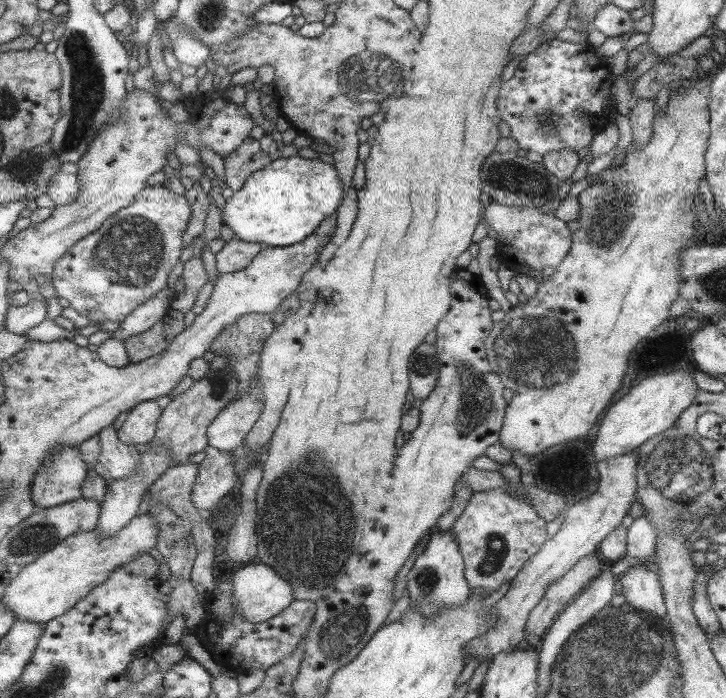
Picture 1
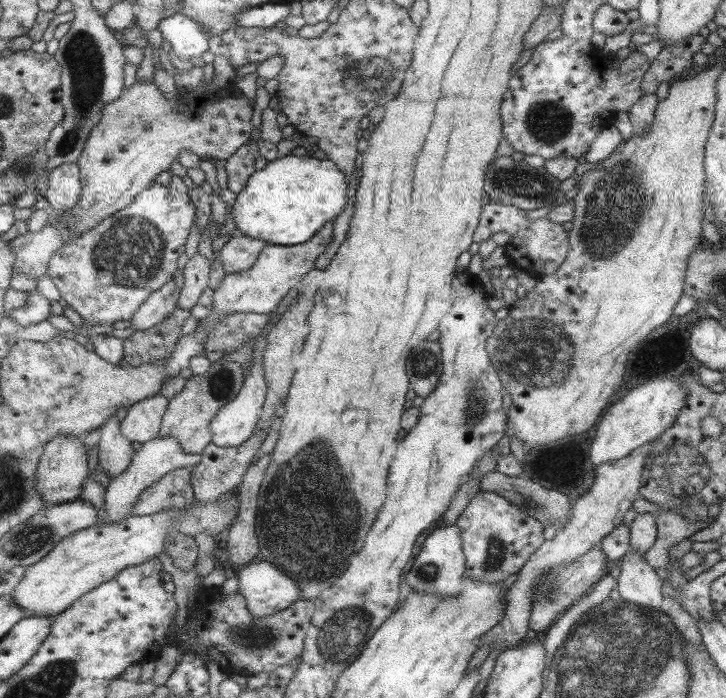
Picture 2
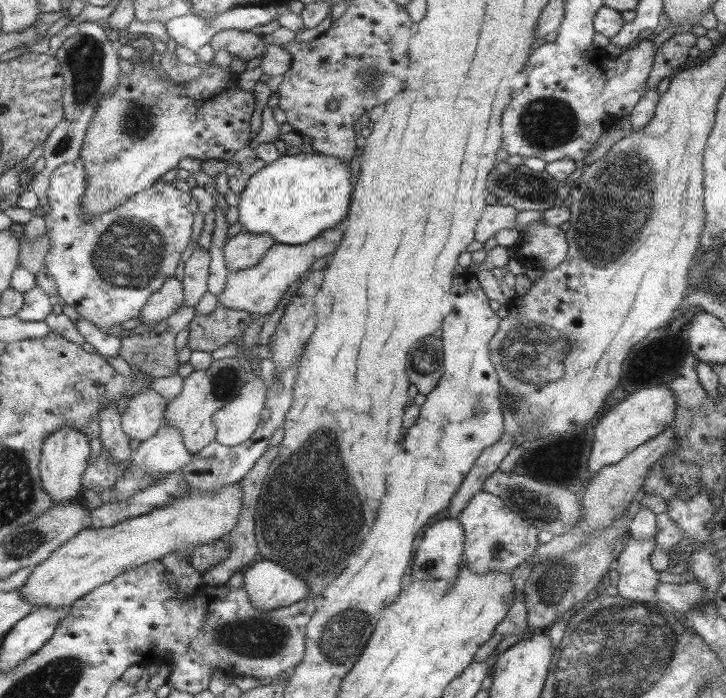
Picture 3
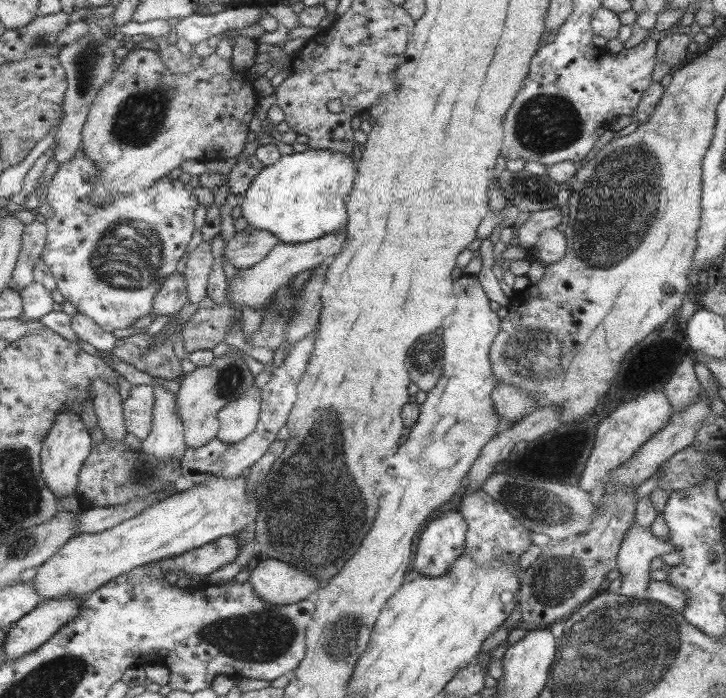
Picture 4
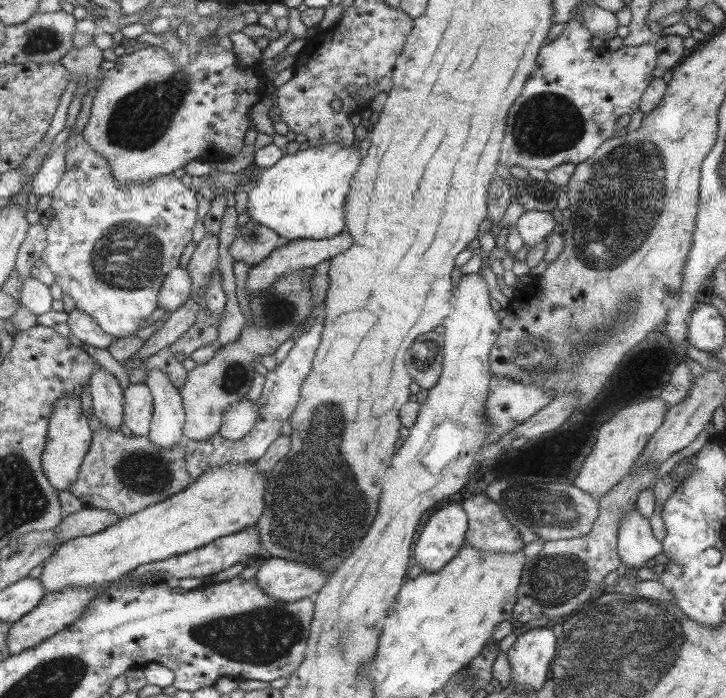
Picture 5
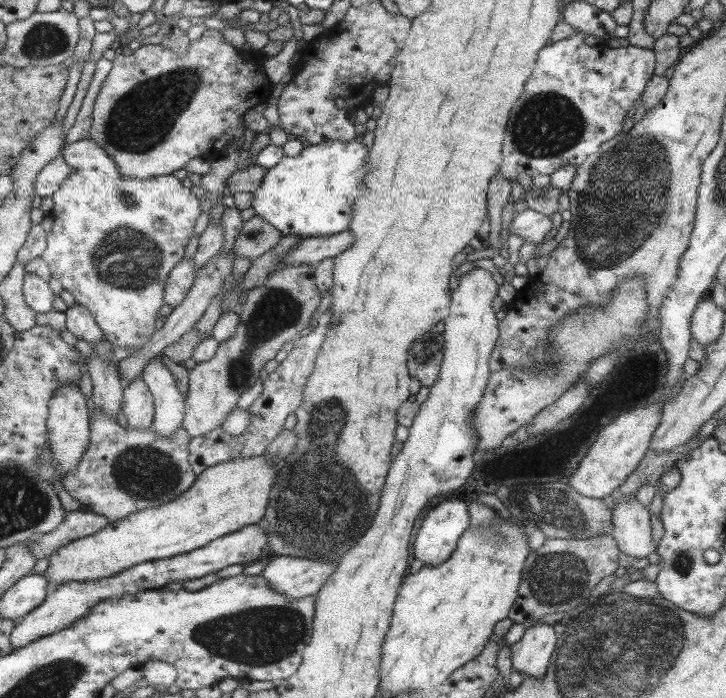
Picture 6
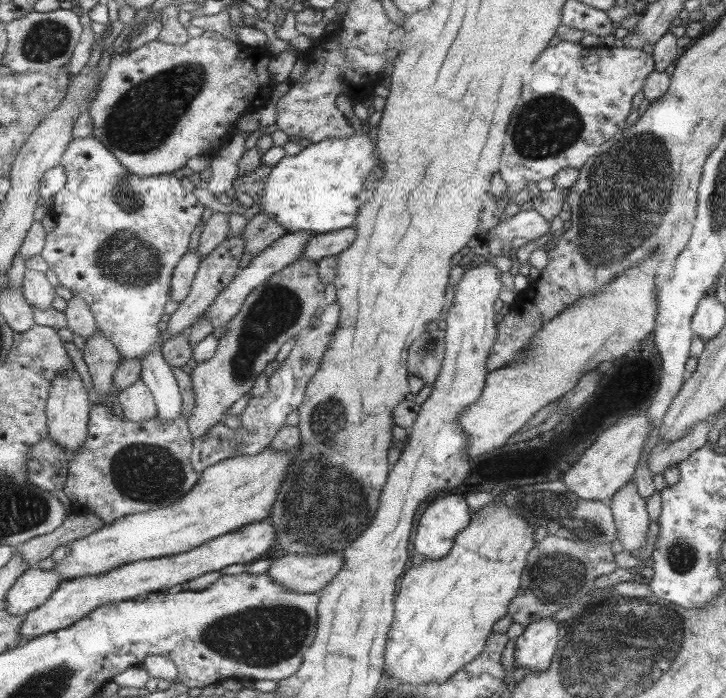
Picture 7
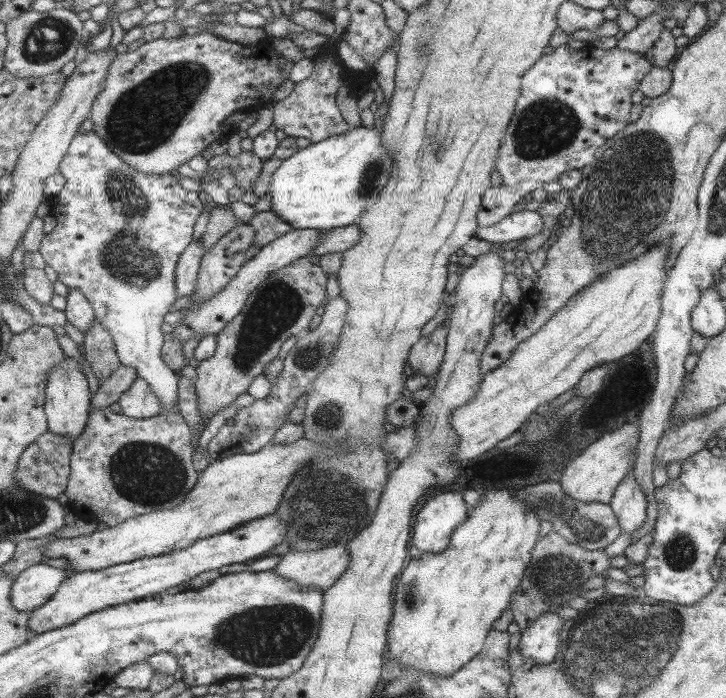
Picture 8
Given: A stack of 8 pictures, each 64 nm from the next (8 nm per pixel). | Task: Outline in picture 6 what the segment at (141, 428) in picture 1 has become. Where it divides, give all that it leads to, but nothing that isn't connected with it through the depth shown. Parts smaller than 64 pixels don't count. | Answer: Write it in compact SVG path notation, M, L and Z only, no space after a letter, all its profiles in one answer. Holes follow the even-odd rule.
M139 377L123 387L120 410L127 425L151 426L154 420L154 399L149 387Z

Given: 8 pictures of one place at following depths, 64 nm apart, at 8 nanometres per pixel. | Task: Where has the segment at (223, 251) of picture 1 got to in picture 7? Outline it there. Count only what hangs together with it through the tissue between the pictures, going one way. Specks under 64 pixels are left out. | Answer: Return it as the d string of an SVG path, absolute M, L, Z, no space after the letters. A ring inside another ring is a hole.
M258 212L246 222L242 230L241 237L245 241L244 252L255 256L261 252L261 249L275 242L277 238L282 237L285 233L286 230L272 218L269 218L264 212Z

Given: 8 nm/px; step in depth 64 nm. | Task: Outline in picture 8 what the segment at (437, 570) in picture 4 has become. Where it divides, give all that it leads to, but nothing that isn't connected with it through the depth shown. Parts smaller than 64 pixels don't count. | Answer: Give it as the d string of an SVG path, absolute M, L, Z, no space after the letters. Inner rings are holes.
M436 492L420 506L415 516L411 544L422 553L441 552L457 526L466 521L469 506L457 492Z

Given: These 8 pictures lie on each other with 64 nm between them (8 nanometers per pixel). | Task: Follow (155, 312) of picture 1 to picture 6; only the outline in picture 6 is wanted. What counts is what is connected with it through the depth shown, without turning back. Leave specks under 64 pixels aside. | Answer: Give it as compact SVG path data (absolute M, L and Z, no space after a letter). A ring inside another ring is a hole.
M185 258L171 269L164 286L164 304L174 307L186 297L190 286L193 285L195 270L191 258Z

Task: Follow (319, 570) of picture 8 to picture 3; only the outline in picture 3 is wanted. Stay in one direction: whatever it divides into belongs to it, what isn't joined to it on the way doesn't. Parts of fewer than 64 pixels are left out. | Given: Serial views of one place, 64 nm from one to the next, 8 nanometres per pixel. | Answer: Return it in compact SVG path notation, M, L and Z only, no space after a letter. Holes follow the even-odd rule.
M259 558L243 577L243 588L253 608L285 608L307 597L306 582L276 562Z

